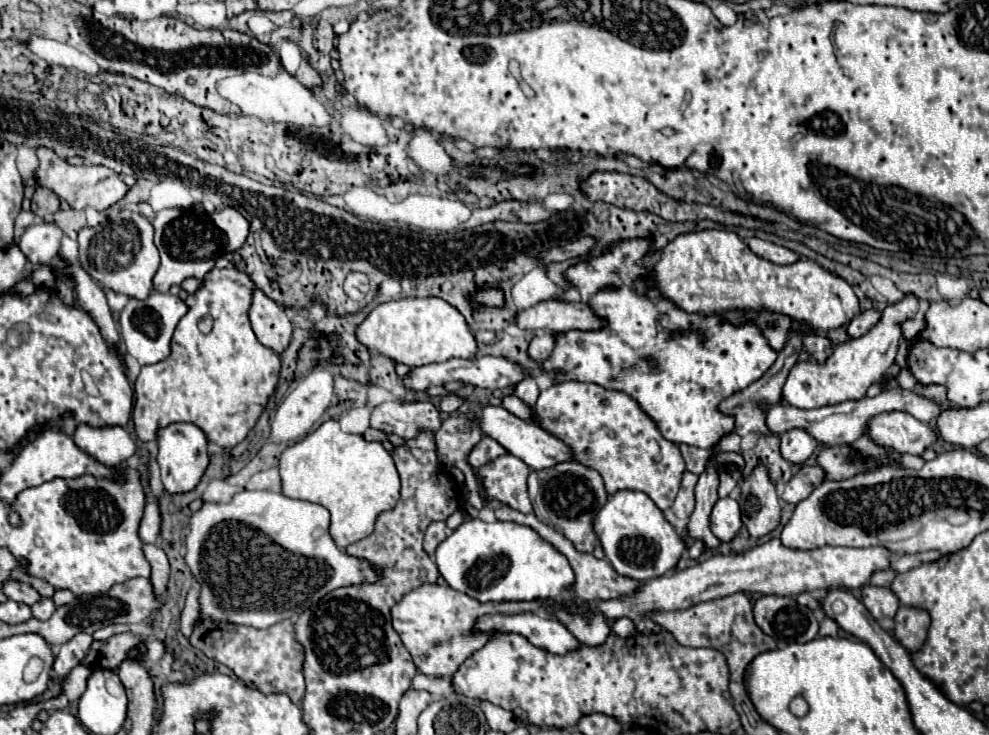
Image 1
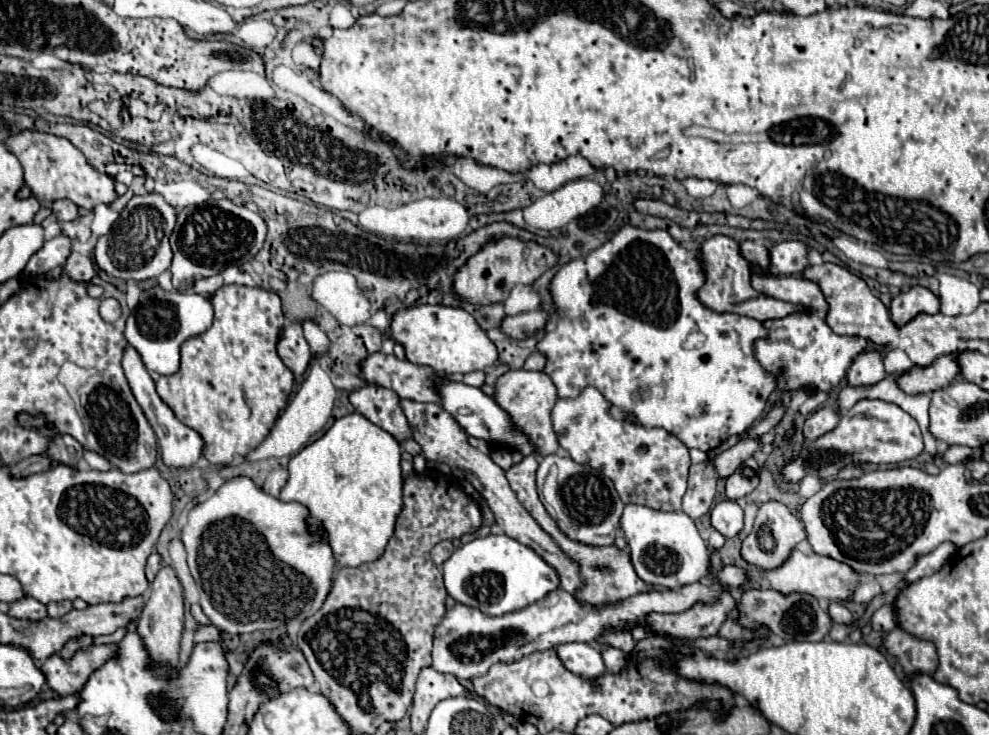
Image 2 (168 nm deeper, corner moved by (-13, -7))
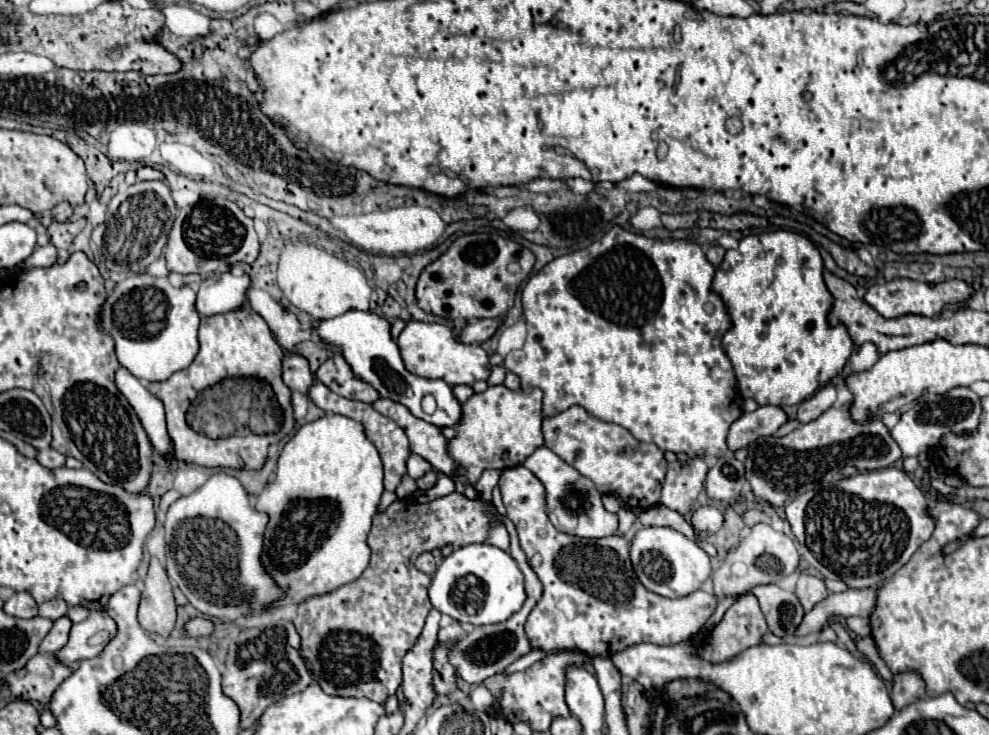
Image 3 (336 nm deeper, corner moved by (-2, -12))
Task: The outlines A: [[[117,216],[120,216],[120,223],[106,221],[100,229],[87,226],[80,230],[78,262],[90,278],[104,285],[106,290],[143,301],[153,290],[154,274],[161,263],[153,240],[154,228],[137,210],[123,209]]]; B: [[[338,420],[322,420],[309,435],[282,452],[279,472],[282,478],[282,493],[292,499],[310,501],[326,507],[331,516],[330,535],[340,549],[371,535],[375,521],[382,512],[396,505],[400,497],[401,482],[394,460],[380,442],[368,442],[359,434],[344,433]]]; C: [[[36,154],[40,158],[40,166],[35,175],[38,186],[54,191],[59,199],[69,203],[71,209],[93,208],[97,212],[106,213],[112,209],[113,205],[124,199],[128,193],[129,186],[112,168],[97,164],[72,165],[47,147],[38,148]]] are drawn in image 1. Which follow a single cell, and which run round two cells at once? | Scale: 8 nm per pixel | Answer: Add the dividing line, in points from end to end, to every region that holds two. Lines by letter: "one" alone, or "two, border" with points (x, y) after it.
A: one
B: one
C: one

